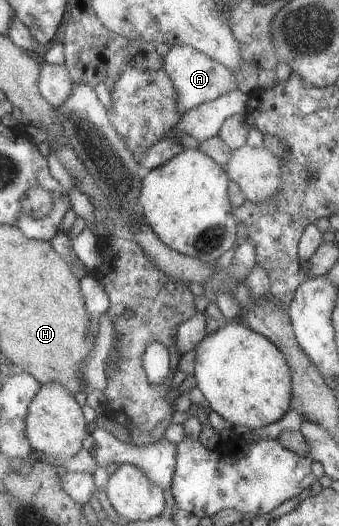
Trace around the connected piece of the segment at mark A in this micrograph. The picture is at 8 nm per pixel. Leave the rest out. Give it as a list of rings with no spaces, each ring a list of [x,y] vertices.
[[[189,45],[170,47],[169,52],[163,57],[163,66],[169,78],[173,80],[179,114],[184,115],[202,102],[209,102],[237,88],[235,77],[229,69]]]

